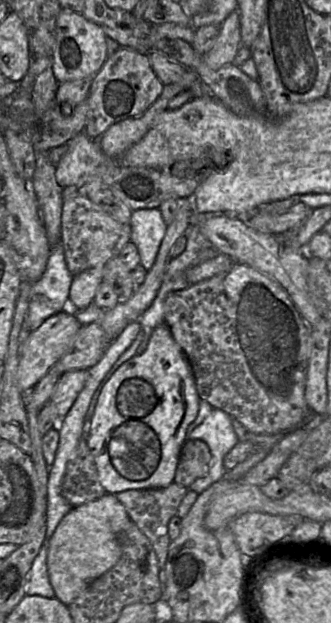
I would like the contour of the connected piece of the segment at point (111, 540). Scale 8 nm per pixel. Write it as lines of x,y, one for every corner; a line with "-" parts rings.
113,494
73,508
49,541
47,570
55,597
69,606
88,586
117,564
123,534
133,525
125,506

